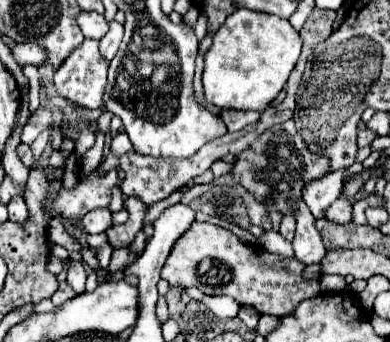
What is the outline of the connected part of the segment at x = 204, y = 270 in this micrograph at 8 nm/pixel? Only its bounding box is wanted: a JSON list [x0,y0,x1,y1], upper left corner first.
[161,222,319,318]

